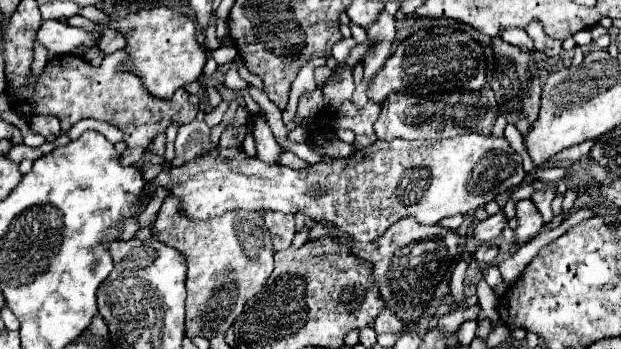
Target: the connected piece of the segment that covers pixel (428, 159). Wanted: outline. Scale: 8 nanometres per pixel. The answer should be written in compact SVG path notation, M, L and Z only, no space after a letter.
M463 134L463 136L455 136L455 138L443 138L443 140L413 140L413 142L407 142L407 140L389 140L389 142L383 142L383 140L377 140L375 144L367 146L367 148L361 148L361 150L355 150L349 158L337 158L337 160L327 160L327 162L321 162L321 164L315 164L315 166L309 166L309 170L291 170L287 166L267 166L265 162L261 162L257 156L249 158L243 150L239 148L215 148L211 150L209 154L205 156L197 156L193 158L191 162L179 166L179 168L171 168L169 172L163 172L159 174L151 184L145 184L143 188L143 198L147 200L149 194L157 188L157 186L165 186L171 190L171 194L175 194L183 204L181 204L181 210L191 216L191 218L199 218L199 220L209 220L209 218L215 218L215 216L221 216L223 212L227 210L277 210L277 212L303 212L305 216L309 216L311 220L315 222L321 222L321 220L329 220L329 222L335 222L341 230L345 230L353 240L359 240L359 242L371 242L373 238L379 238L393 222L397 222L399 218L403 216L413 216L417 218L419 222L425 222L425 224L437 224L439 220L447 218L447 216L455 216L455 214L467 214L469 210L477 210L481 206L485 206L487 202L495 200L499 194L505 194L505 192L511 192L515 188L519 188L521 184L525 182L525 170L521 168L521 160L519 156L511 150L511 144L505 136L483 136L483 134Z

